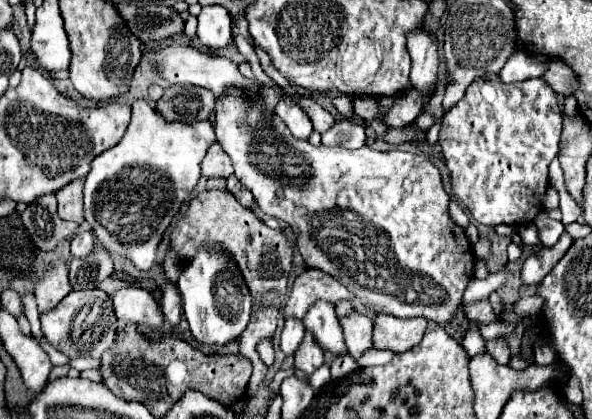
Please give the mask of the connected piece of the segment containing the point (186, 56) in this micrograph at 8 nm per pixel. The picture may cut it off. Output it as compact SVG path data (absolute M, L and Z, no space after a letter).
M171 43L171 45L157 45L153 49L153 57L151 57L151 63L155 67L155 71L169 83L191 83L191 85L199 85L199 87L205 87L209 91L215 93L215 97L221 97L225 93L225 89L229 85L243 85L243 87L251 87L257 93L261 93L261 89L257 85L253 85L249 79L245 79L237 65L225 57L213 57L213 55L207 55L207 53L201 53L199 49L191 47L191 45L177 45L177 43Z

